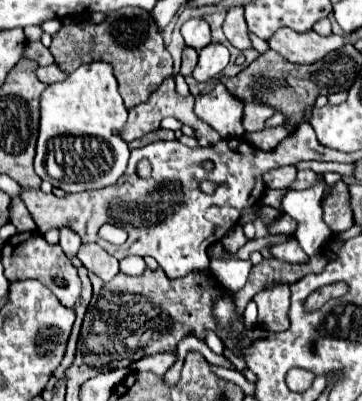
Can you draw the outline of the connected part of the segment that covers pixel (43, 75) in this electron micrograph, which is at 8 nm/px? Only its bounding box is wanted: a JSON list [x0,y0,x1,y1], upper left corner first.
[37,64,67,84]

